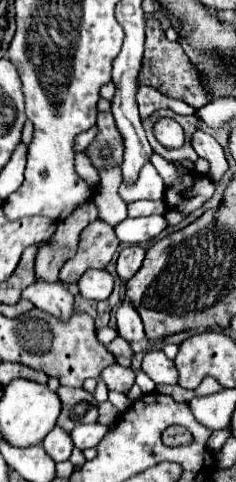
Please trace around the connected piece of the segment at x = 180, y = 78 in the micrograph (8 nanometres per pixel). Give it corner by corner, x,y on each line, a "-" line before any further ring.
155,17
147,19
147,41
145,41
143,65
139,71
139,85
151,85
169,97
175,97
175,99
181,99
181,101
193,105
195,109
199,109
211,101
211,93
201,85
199,71
189,61
189,57
183,53
181,45
177,45
177,43
171,45
167,41
165,31
161,29
161,23

